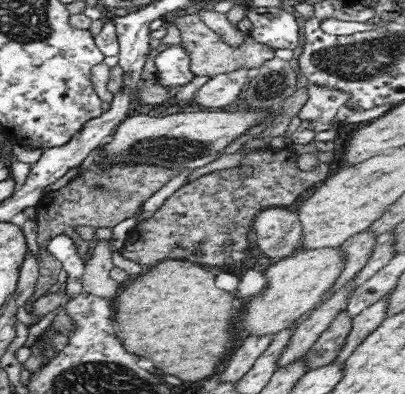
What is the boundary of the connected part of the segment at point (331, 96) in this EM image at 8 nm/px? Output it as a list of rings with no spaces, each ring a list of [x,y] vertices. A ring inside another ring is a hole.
[[[310,85],[307,102],[298,112],[301,127],[310,128],[315,132],[336,127],[333,116],[337,114],[339,106],[345,105],[347,100],[349,100],[349,93]]]

